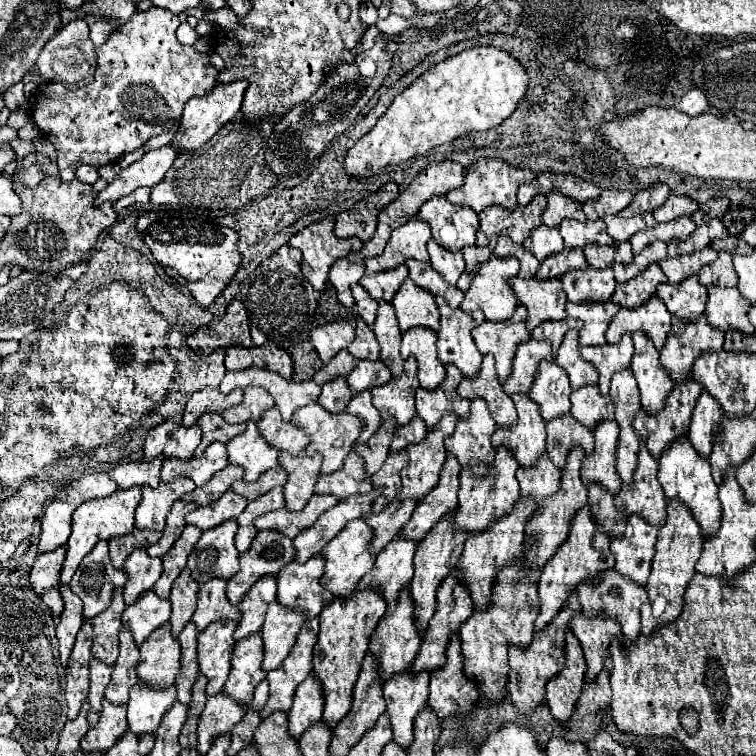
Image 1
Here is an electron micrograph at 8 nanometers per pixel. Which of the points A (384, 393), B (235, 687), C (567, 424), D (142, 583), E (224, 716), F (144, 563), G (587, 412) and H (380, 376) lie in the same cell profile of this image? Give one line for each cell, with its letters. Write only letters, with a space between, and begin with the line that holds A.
A
B
C
D F
E
G
H

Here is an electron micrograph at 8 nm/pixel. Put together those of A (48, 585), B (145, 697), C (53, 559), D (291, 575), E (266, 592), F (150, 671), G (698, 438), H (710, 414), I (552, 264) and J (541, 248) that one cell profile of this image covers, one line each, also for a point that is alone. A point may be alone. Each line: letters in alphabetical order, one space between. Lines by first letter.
A C
B
D
E
F
G H
I
J

